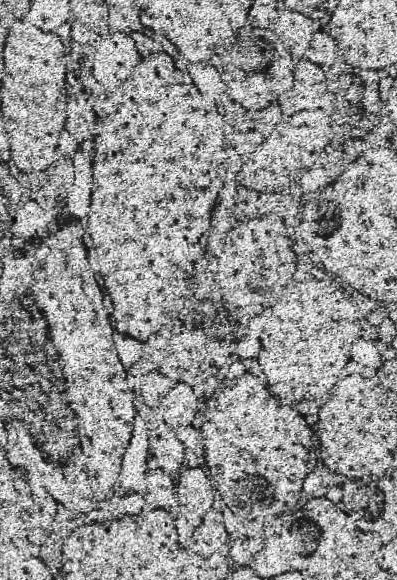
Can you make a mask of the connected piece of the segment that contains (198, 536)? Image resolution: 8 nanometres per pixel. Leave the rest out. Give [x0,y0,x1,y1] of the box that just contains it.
[187,509,227,557]

